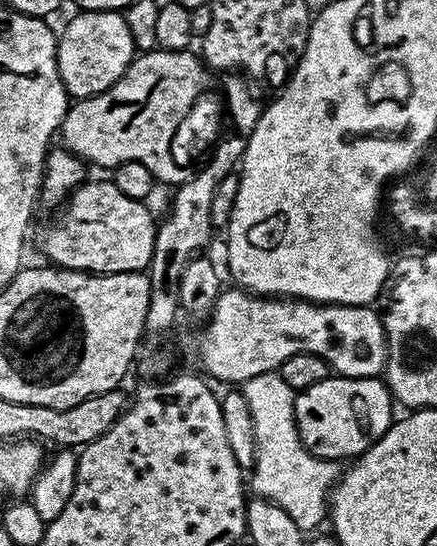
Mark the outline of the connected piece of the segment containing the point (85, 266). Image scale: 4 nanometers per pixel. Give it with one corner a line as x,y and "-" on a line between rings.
84,181
83,185
71,191
71,197
56,213
60,214
56,216
51,231
43,238
43,250
47,253
46,261
64,270
85,270
89,274
146,271
151,264
157,229
157,218
147,211
148,203
125,196
125,192
121,192
121,188
117,188
114,181
91,181

